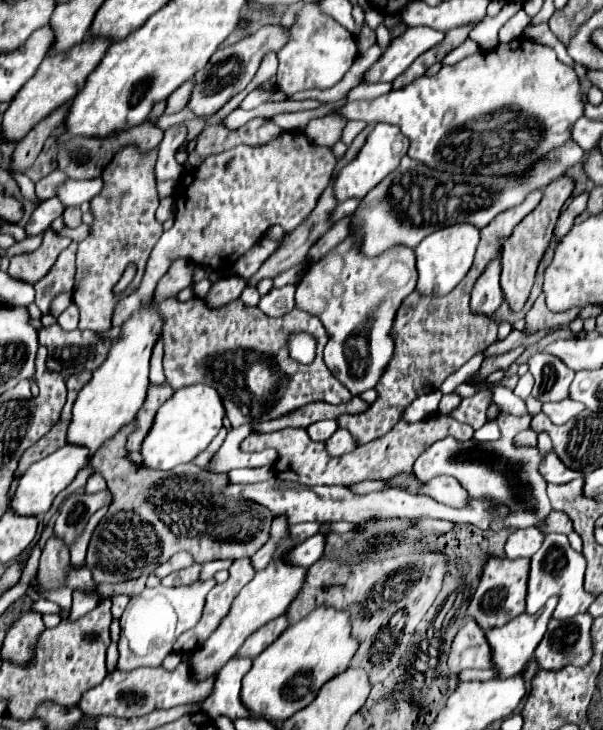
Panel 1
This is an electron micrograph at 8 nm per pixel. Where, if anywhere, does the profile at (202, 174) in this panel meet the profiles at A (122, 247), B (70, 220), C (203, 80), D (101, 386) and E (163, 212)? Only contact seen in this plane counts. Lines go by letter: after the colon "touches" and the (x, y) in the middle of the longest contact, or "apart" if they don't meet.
A: touches (146, 263)
B: apart
C: apart
D: touches (135, 309)
E: touches (173, 207)

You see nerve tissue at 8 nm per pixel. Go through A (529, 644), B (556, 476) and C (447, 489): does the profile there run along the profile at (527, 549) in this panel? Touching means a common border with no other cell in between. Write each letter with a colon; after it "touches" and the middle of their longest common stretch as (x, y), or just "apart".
A: apart
B: apart
C: apart

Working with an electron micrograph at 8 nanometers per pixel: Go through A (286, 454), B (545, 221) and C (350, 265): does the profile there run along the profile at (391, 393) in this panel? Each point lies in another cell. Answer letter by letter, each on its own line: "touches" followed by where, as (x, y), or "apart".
A: touches (380, 436)
B: touches (520, 221)
C: touches (393, 337)

